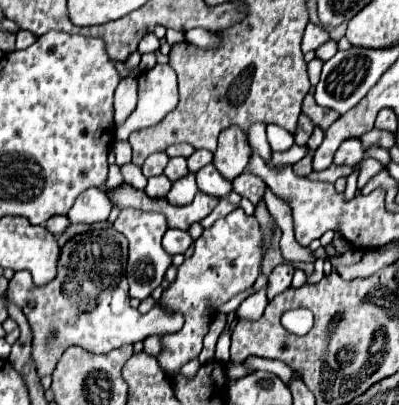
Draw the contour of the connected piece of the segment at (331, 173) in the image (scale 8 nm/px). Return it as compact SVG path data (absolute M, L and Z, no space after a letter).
M331 165L329 169L321 171L321 173L311 173L307 179L311 181L327 181L327 183L335 183L341 175L349 175L353 171L353 167L343 167L343 165Z

